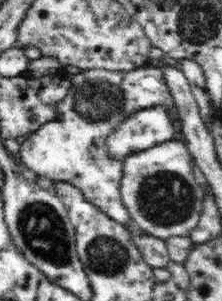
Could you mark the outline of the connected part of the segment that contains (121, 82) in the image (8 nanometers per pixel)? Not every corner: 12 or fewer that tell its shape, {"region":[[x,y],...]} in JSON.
{"region":[[153,63],[66,73],[18,160],[72,181],[136,237],[108,141],[174,98]]}

